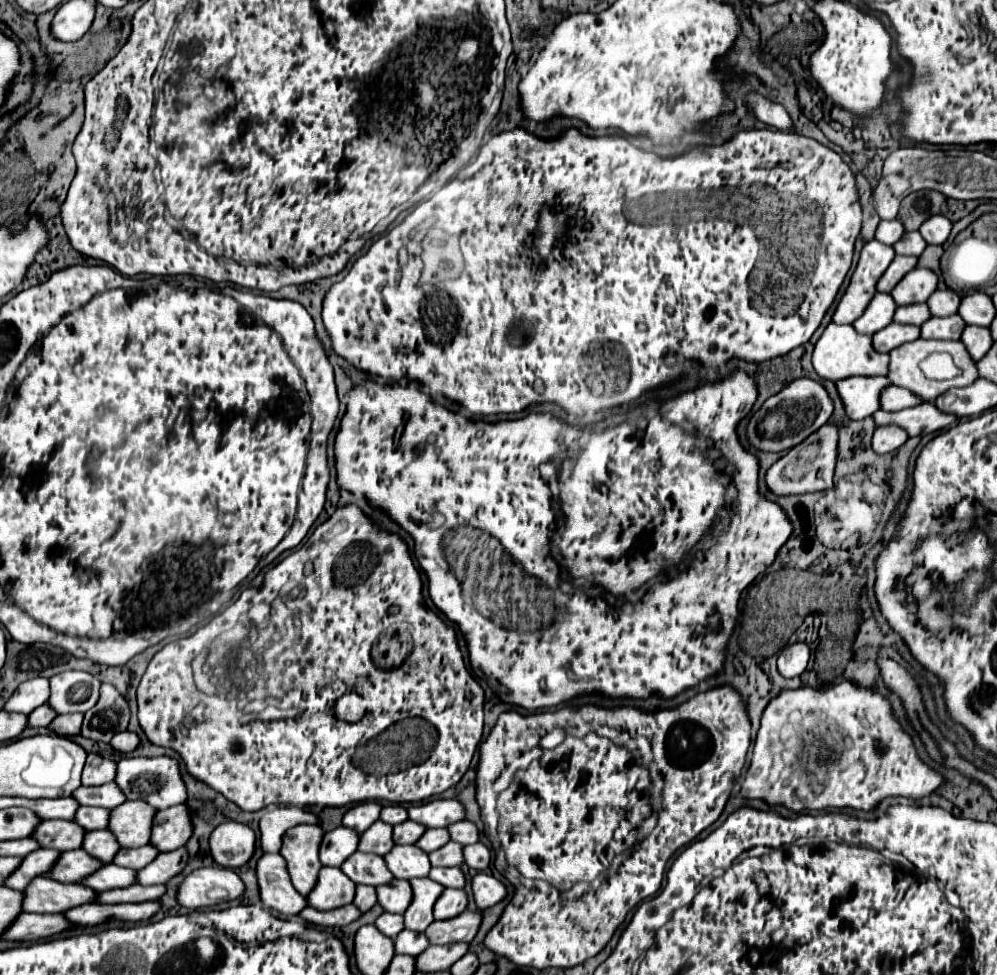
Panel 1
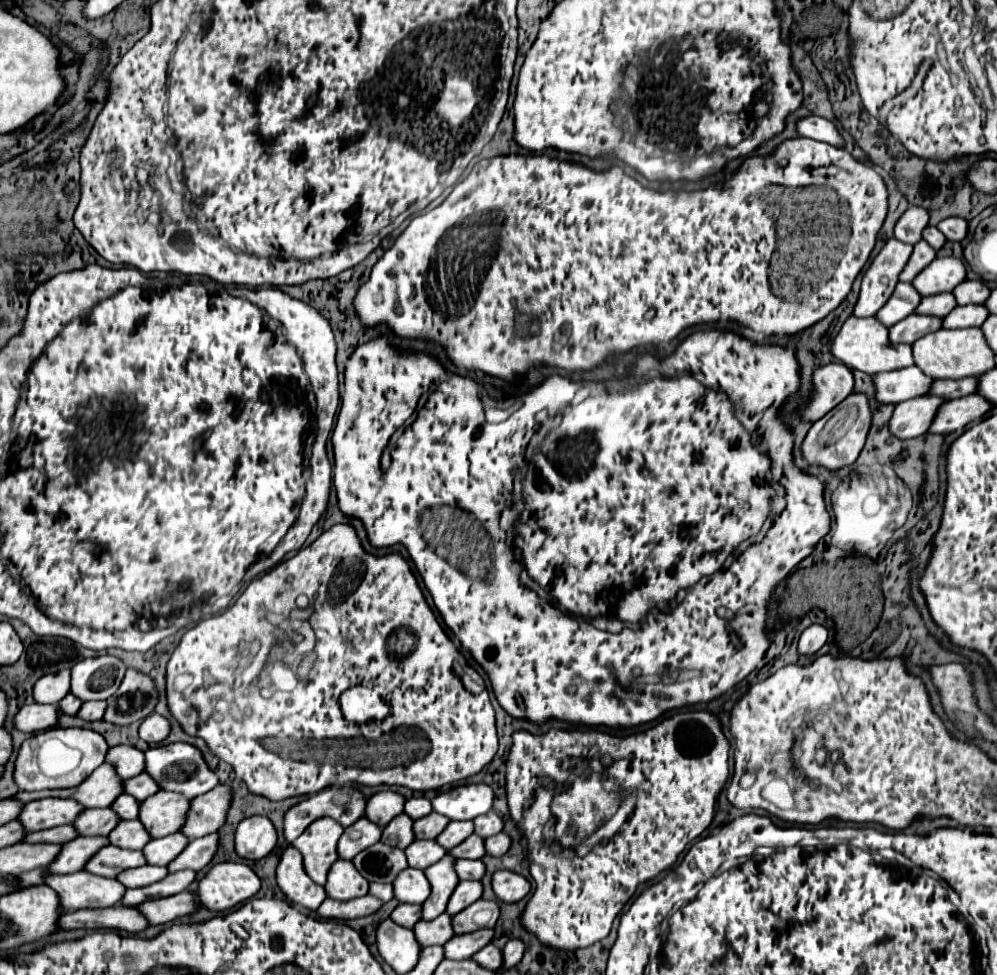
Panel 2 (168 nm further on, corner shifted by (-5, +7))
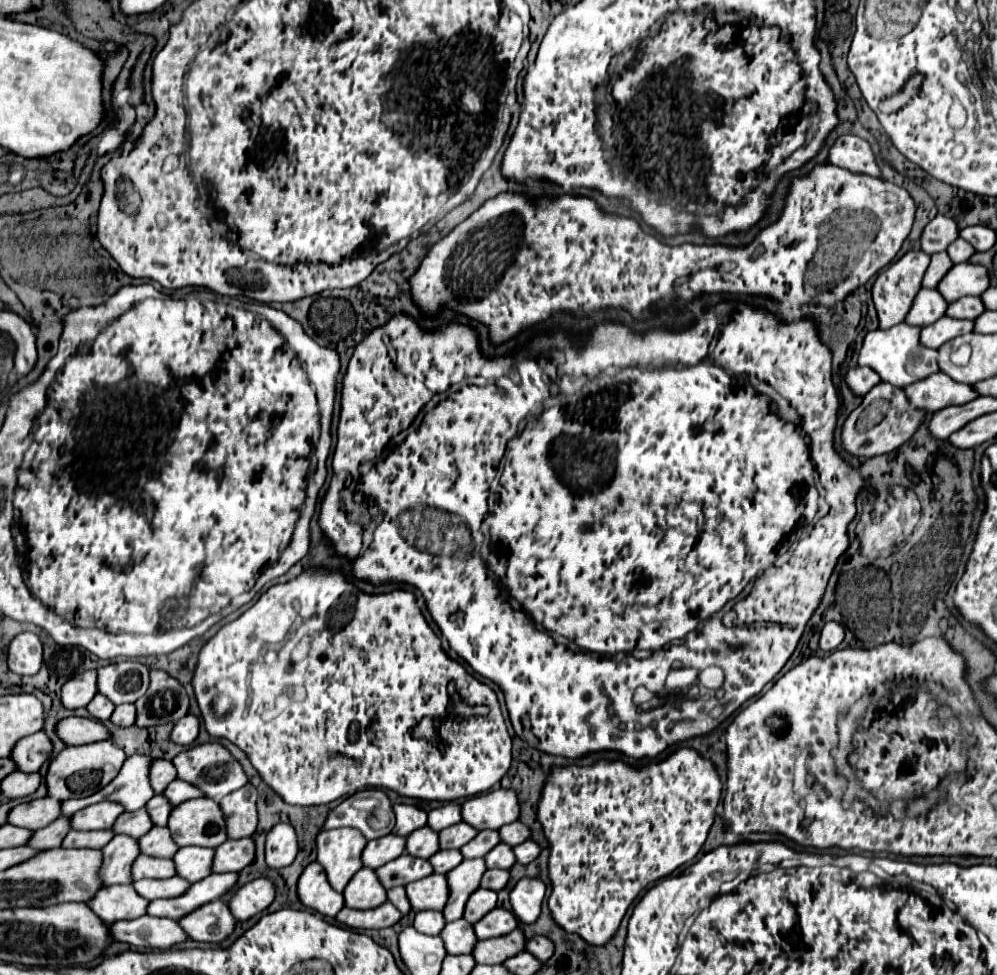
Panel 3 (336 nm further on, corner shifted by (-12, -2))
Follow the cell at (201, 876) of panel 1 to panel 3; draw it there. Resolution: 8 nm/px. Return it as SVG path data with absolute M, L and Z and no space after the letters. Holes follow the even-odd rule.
M260 877L238 887L230 897L228 907L236 921L246 921L256 913L264 911L272 901L274 901L274 885L266 877Z

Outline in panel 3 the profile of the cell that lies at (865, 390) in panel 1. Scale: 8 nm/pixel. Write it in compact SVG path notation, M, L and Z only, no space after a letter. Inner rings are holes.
M934 373L928 379L920 379L918 383L904 387L904 393L910 405L924 411L944 409L948 405L962 405L978 397L972 387L956 383L944 373Z

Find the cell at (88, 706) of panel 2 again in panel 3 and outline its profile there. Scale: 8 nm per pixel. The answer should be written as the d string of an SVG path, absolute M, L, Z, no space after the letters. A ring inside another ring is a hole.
M118 705L110 717L110 721L118 727L134 723L134 705Z

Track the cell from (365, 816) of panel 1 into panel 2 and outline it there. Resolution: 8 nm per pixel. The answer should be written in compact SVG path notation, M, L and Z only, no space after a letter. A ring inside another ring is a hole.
M377 792L369 798L367 802L367 818L371 822L375 822L377 826L387 826L395 816L399 816L403 812L405 806L405 798L397 792Z

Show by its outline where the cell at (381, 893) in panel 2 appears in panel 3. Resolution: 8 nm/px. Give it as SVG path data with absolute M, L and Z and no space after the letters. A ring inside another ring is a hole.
M404 887L390 889L390 891L388 891L388 901L390 901L402 915L410 913L410 903L408 903L408 899L406 899L406 891L404 891Z

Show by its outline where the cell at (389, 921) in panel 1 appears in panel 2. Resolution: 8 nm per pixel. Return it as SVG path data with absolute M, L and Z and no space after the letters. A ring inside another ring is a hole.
M399 904L391 918L405 928L413 928L417 924L417 920L421 920L421 904Z

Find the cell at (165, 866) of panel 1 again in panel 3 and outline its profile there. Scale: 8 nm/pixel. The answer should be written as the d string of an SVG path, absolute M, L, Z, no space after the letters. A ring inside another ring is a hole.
M252 839L224 841L220 847L214 849L212 873L240 871L246 865L250 865L252 859L254 859L254 843L252 843Z

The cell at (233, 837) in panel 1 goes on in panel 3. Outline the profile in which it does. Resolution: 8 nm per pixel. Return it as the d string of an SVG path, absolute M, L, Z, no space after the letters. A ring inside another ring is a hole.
M278 823L266 833L264 857L268 867L286 867L294 861L298 853L298 841L294 827L288 823Z

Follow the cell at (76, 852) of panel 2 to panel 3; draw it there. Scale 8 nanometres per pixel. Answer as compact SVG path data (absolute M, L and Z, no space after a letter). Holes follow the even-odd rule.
M116 835L112 843L108 843L102 851L102 865L100 865L100 881L104 885L116 885L116 883L132 883L128 879L128 871L132 865L132 859L136 859L138 841L128 835Z

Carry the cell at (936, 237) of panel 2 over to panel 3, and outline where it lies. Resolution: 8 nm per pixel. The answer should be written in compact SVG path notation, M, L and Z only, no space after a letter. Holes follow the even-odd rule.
M958 237L954 243L950 243L946 251L948 251L952 263L964 263L964 261L968 261L968 257L974 253L974 249L970 247L970 243L966 243L966 241L960 239L960 237Z

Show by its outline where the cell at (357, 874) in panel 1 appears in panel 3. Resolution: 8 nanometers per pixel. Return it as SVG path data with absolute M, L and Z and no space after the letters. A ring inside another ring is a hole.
M406 853L376 869L376 875L378 875L380 883L384 885L384 889L406 887L408 883L418 881L430 873L432 873L432 865L428 861L406 855Z

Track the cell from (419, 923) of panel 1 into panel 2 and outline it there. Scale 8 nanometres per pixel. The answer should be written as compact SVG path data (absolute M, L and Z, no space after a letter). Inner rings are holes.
M445 856L439 862L435 862L433 866L429 866L425 870L425 876L431 882L431 896L427 898L427 902L423 902L423 918L425 920L433 920L439 914L445 912L449 896L453 894L455 886L459 884L457 872L453 870L453 862L457 858L453 856Z

